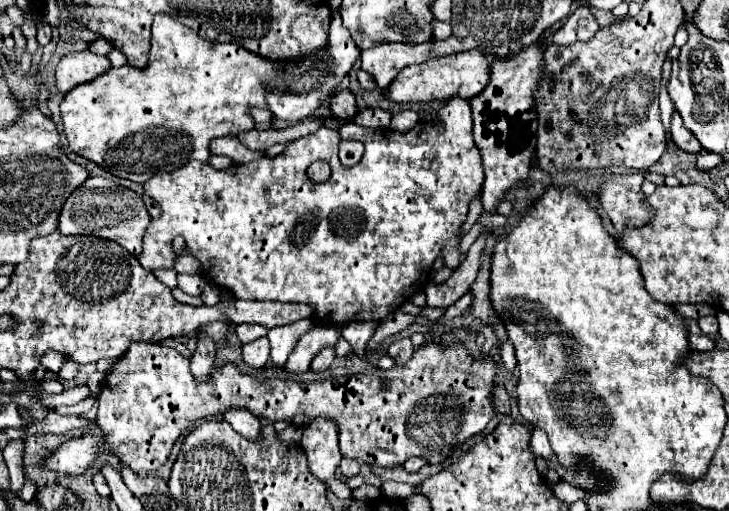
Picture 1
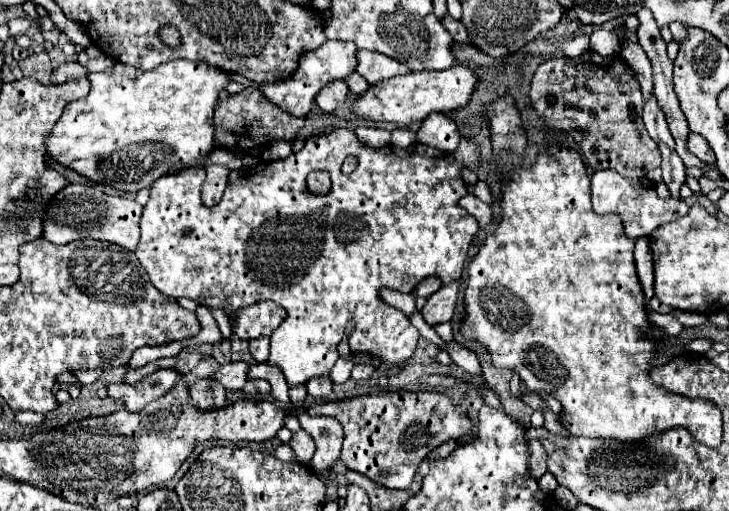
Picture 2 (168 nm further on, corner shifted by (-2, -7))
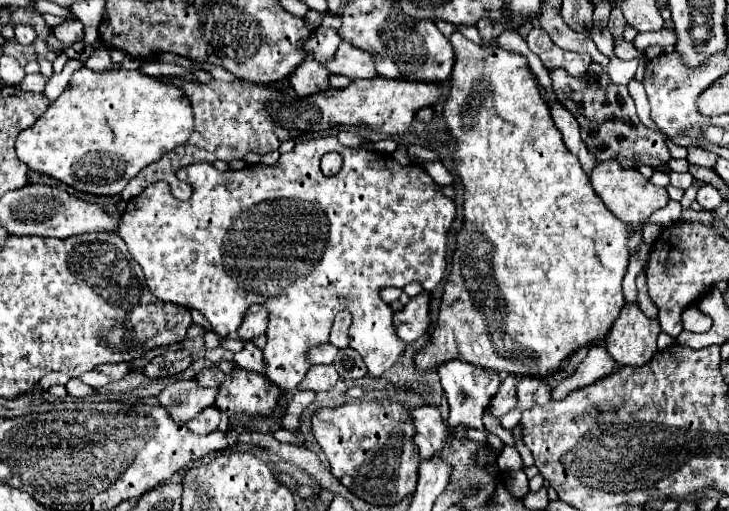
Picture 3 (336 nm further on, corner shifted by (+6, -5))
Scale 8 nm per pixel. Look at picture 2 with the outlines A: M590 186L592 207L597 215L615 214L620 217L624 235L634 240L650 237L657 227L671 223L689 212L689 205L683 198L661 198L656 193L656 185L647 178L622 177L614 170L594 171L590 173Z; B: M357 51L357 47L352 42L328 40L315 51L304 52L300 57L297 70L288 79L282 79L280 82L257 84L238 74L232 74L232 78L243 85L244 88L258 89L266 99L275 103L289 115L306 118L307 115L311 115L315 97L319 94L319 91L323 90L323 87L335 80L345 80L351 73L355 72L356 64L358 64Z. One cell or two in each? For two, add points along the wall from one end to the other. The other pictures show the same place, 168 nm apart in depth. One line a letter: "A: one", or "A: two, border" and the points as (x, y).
A: one
B: one

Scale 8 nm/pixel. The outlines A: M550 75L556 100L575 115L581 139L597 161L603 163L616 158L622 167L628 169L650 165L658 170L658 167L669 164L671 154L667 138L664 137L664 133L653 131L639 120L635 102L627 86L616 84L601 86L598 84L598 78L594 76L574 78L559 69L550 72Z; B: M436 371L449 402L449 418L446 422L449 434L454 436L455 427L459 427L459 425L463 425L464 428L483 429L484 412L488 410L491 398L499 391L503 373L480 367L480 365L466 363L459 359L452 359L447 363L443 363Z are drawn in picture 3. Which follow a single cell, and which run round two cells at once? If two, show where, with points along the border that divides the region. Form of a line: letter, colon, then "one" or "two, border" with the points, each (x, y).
A: one
B: one

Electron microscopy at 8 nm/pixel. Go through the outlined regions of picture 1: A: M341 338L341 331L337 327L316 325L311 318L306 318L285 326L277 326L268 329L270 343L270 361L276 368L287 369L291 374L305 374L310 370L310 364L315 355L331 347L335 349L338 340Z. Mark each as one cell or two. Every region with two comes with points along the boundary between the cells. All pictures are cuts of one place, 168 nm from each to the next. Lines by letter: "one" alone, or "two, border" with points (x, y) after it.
A: two, border (315, 324), (296, 342), (284, 363), (284, 368)

